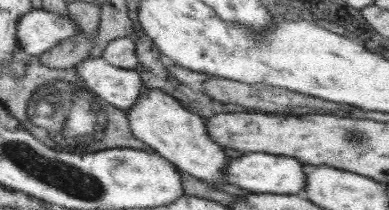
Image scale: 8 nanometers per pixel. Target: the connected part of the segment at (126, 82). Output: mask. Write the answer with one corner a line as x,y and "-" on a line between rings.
89,56
76,67
85,86
118,110
128,111
146,88
136,70
114,67
102,57

